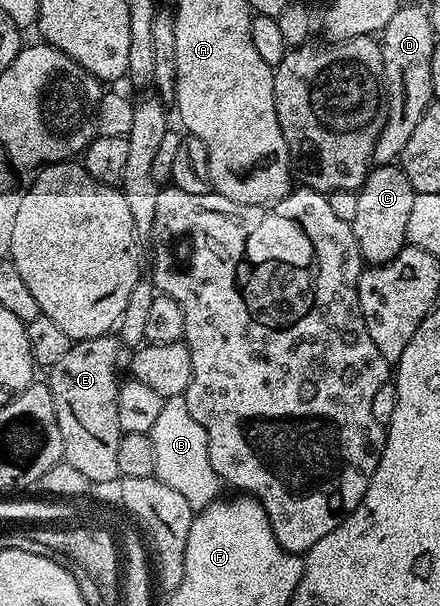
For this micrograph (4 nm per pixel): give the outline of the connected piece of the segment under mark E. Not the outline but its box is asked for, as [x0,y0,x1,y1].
[48,334,124,485]

